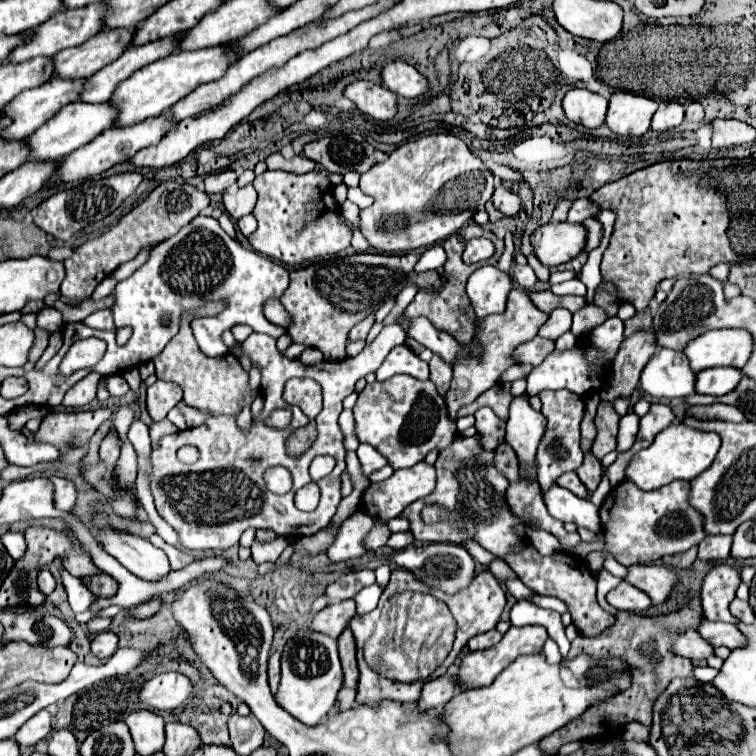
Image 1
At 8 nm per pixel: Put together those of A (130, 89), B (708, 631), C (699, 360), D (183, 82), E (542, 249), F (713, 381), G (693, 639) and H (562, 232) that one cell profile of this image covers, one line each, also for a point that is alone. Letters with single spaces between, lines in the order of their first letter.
A D
B
C
E H
F
G

